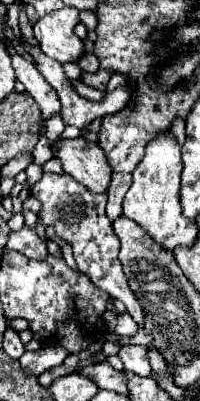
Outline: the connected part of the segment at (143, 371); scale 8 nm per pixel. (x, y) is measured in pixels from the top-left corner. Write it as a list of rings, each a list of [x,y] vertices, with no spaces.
[[[123,346],[119,350],[119,358],[125,364],[125,370],[137,374],[137,376],[149,376],[151,374],[151,364],[147,356],[147,346]]]

